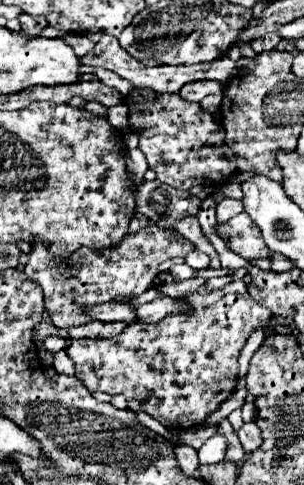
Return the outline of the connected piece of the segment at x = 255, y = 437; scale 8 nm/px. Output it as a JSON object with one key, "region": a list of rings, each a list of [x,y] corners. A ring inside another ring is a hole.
{"region":[[[253,421],[243,423],[241,429],[237,431],[237,437],[239,437],[239,441],[241,441],[241,445],[243,445],[247,455],[253,453],[261,445],[261,431],[259,431],[259,427]]]}

